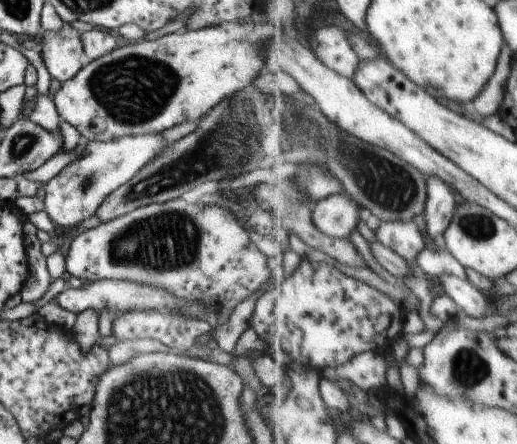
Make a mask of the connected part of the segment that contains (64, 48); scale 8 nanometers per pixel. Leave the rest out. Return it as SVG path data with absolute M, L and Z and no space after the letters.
M64 24L58 33L42 32L39 55L53 84L50 92L55 93L59 85L71 79L86 61L83 59L80 34L69 29L68 25Z

